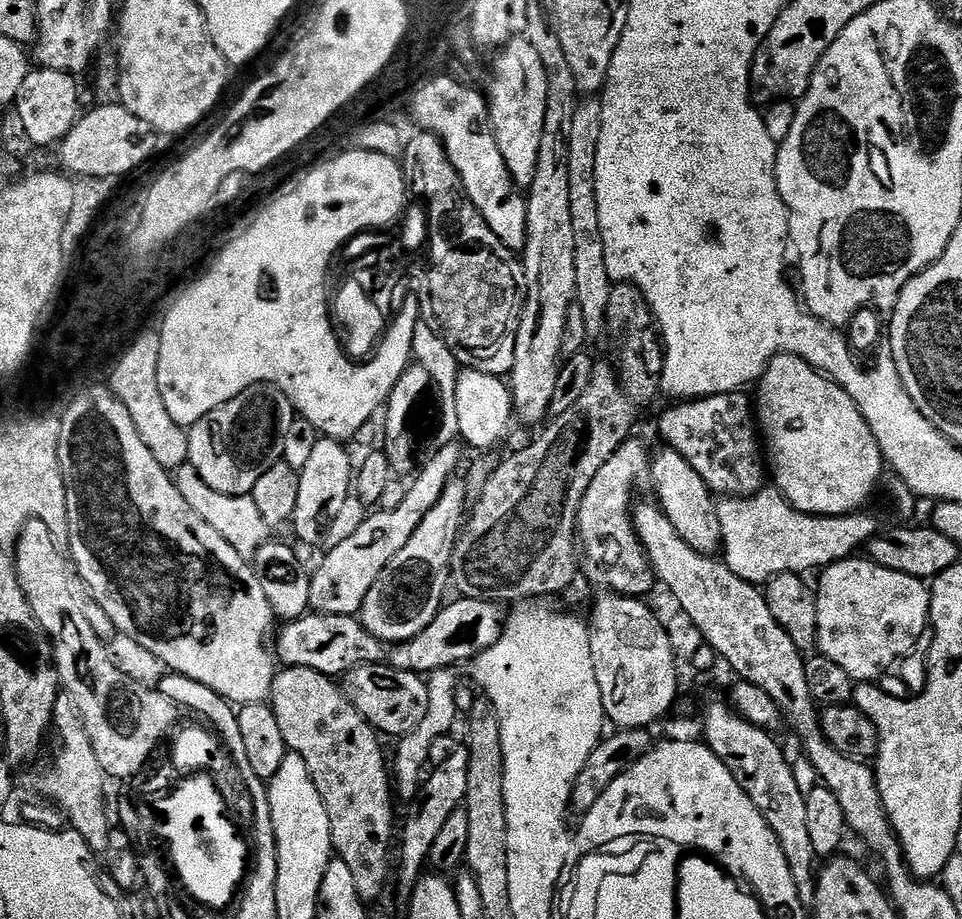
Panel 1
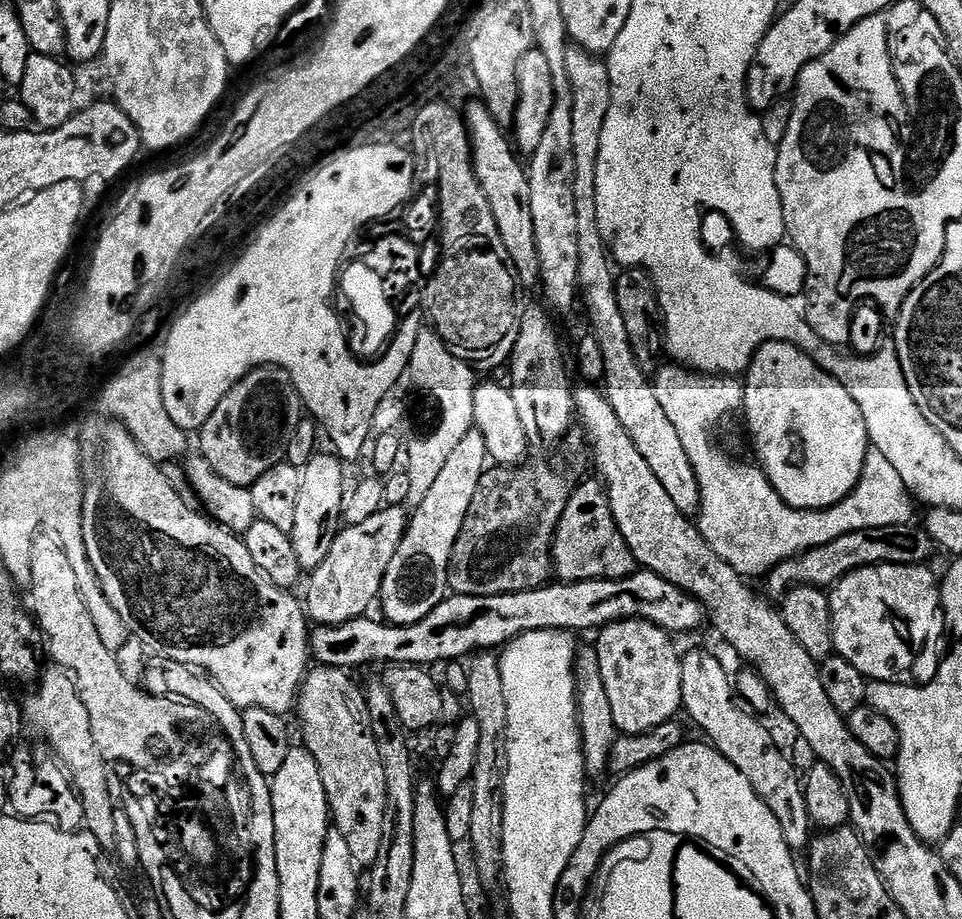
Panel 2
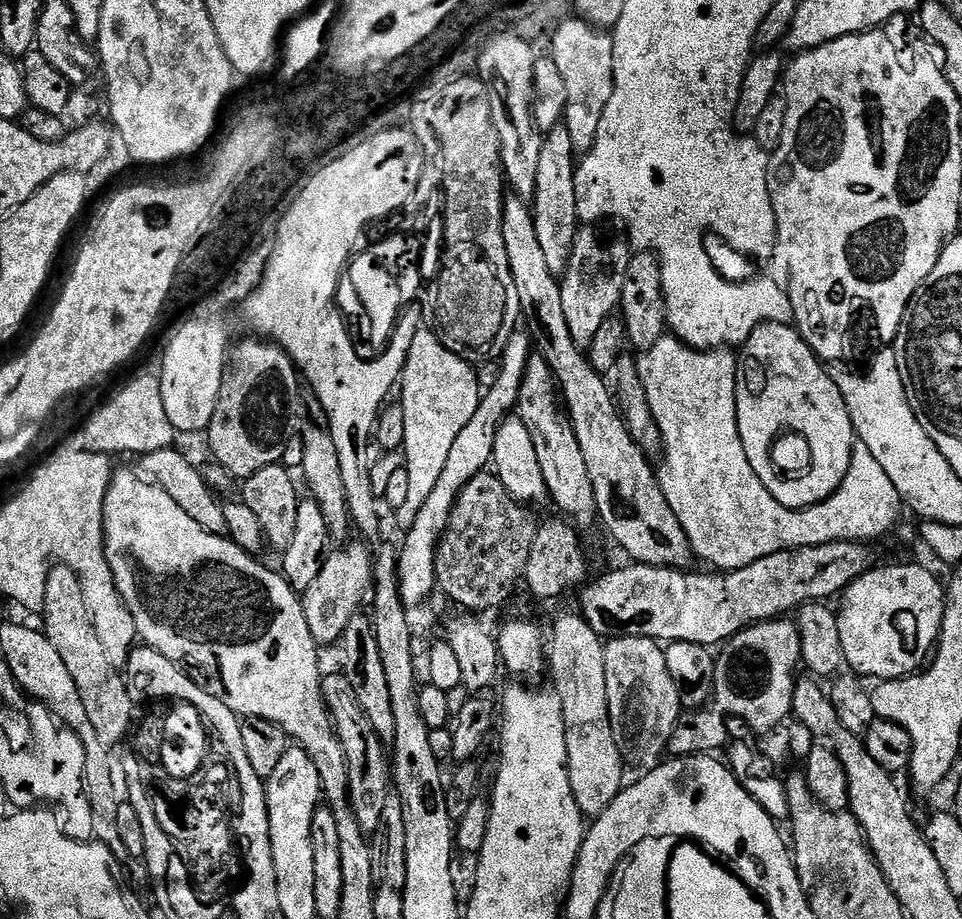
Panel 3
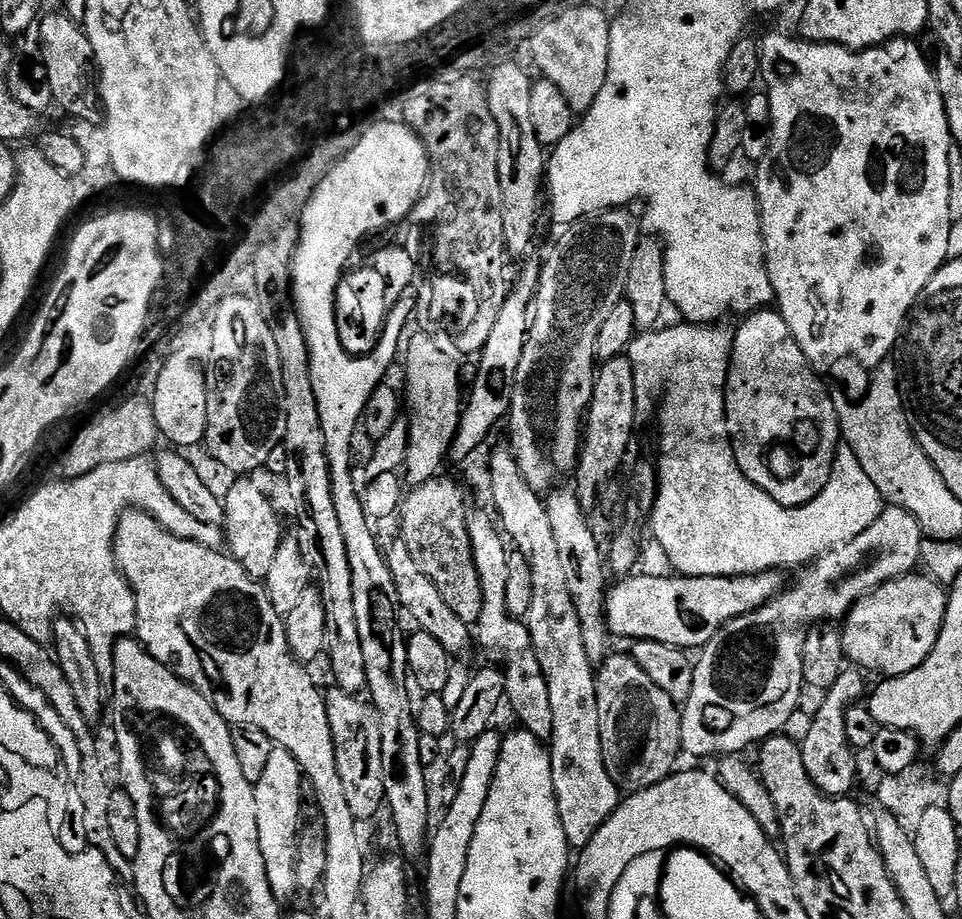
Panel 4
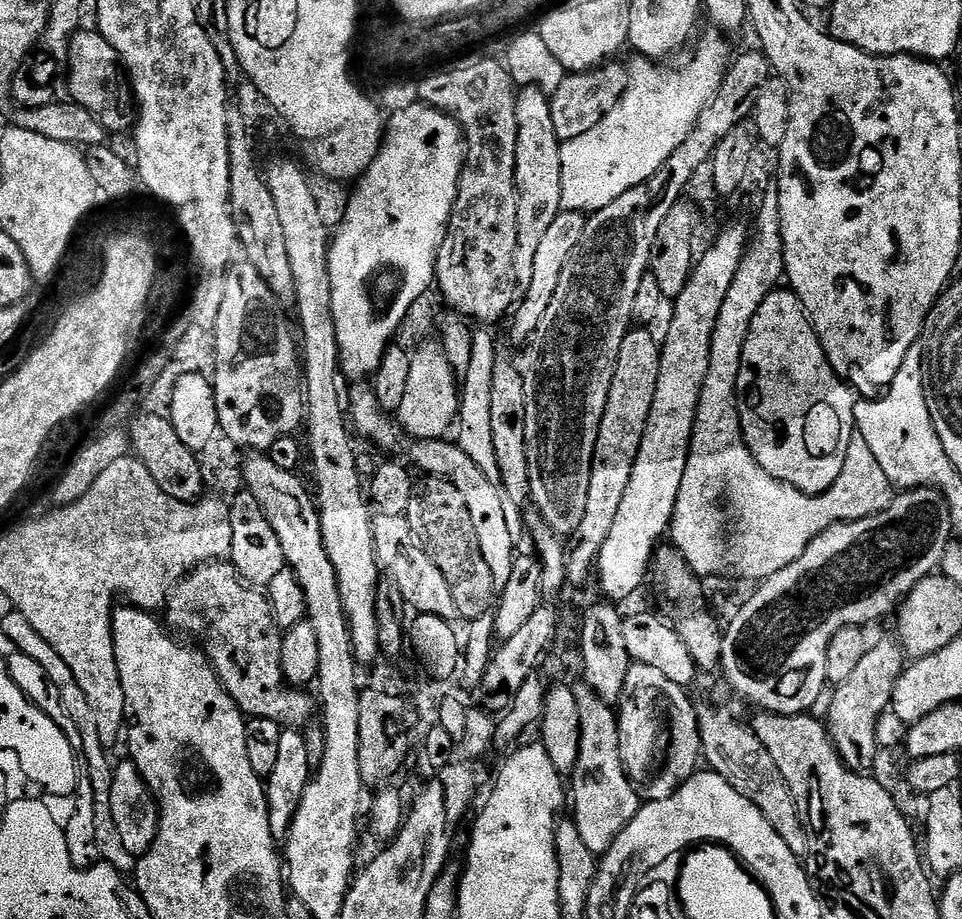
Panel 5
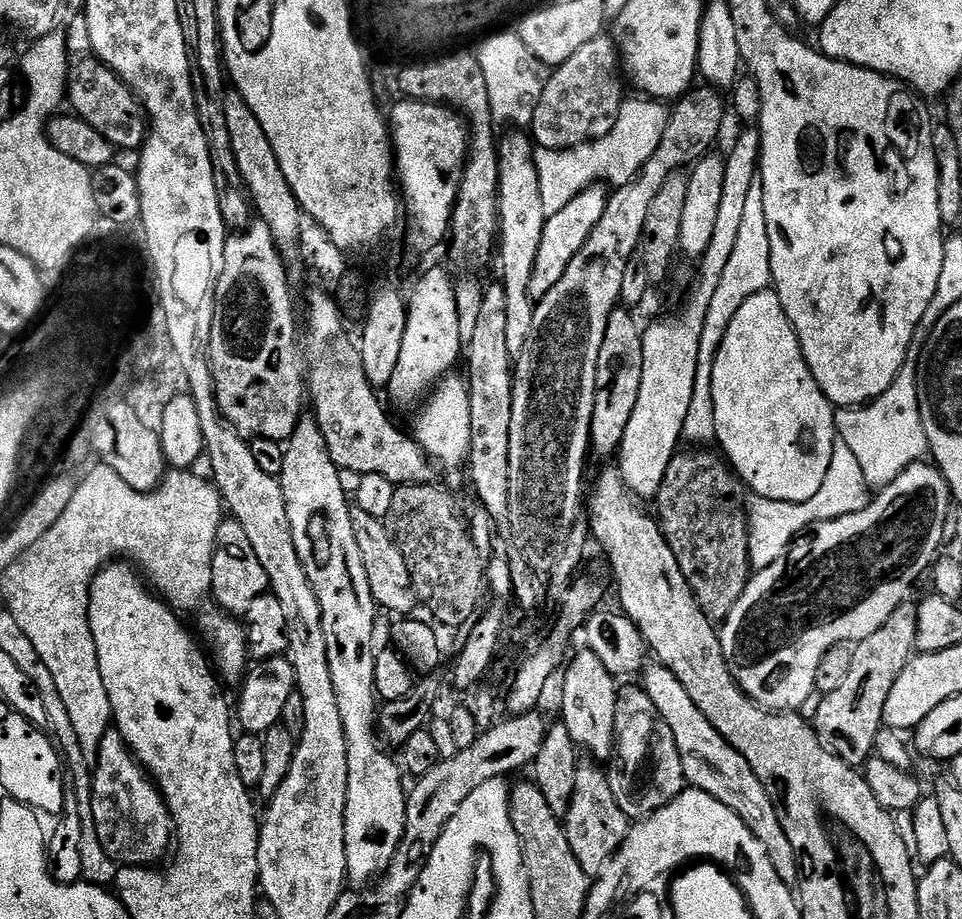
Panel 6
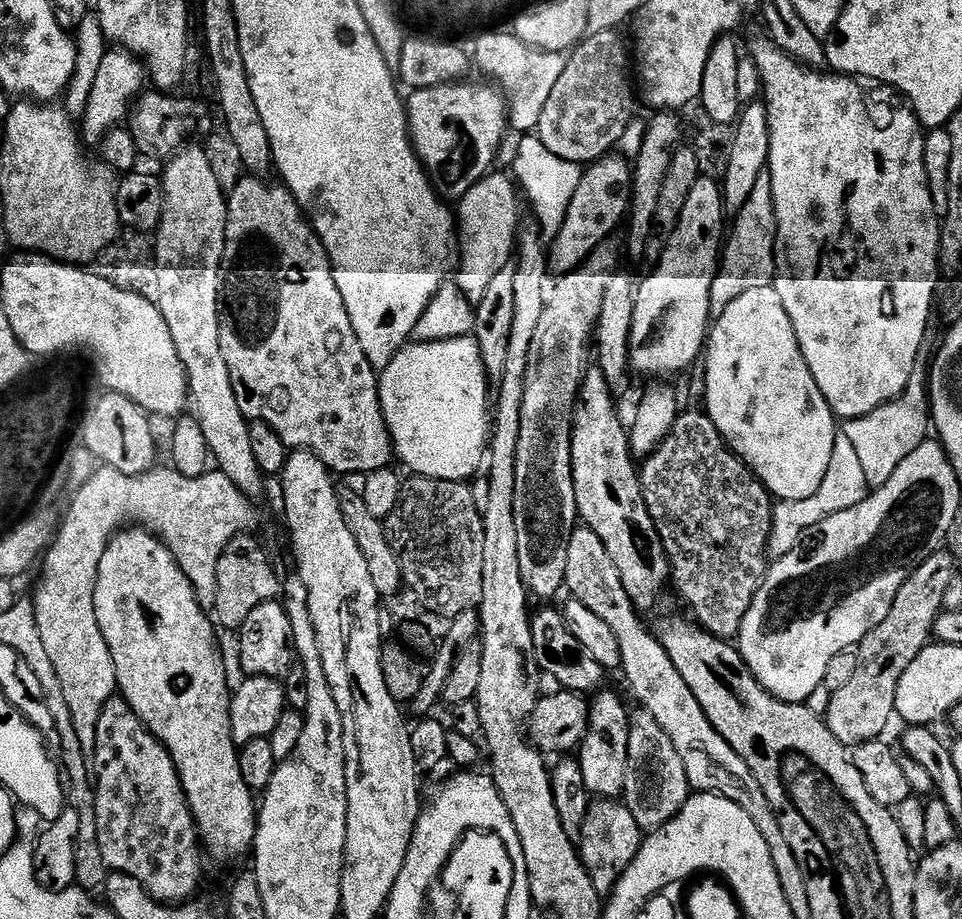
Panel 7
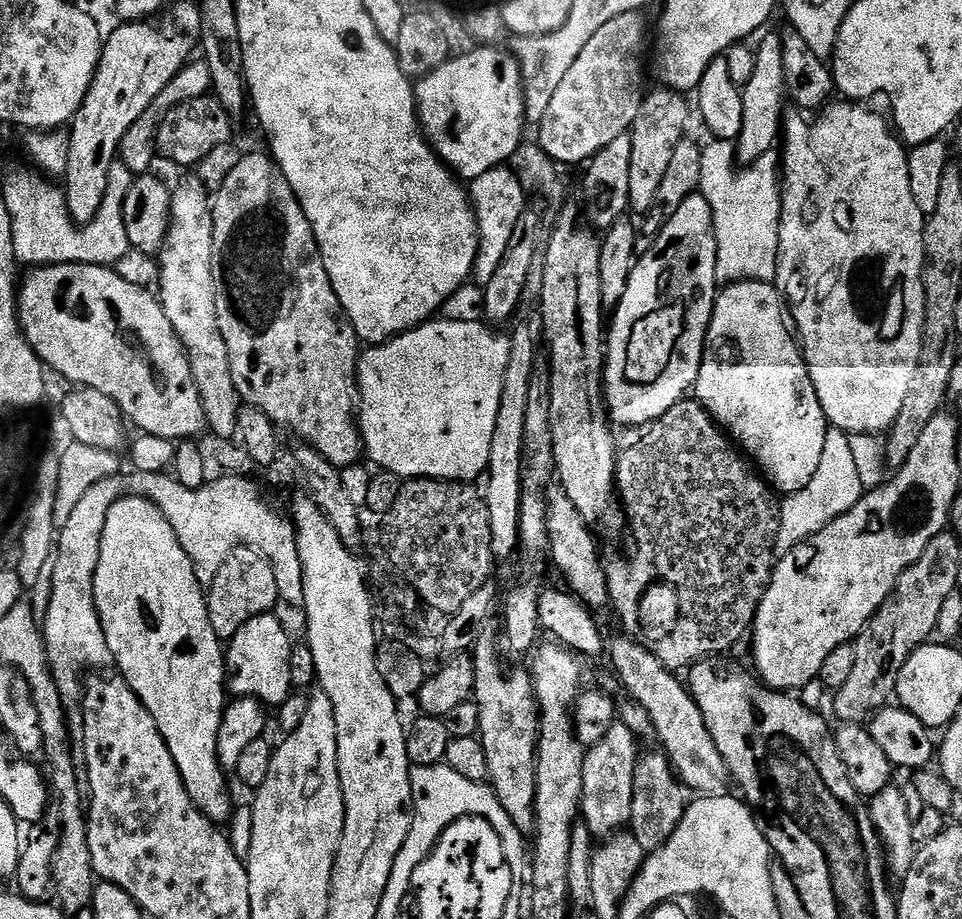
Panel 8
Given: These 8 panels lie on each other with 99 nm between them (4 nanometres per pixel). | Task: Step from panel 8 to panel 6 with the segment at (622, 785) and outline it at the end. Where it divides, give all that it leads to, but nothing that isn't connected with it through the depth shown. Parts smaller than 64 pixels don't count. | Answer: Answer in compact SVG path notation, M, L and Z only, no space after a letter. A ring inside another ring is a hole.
M604 668L597 670L568 670L564 676L564 720L565 727L577 749L593 752L596 756L613 755L616 746L614 714L616 713L617 677Z

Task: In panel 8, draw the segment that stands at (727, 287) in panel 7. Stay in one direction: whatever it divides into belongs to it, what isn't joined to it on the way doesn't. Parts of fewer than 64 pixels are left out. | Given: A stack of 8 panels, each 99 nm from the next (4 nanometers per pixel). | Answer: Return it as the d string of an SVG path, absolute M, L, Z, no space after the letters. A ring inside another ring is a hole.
M713 139L709 143L702 148L702 178L698 192L706 198L712 211L712 225L718 242L717 285L741 284L744 280L757 280L763 284L775 281L780 245L781 157L775 151L770 151L762 154L758 162L739 168L733 141Z

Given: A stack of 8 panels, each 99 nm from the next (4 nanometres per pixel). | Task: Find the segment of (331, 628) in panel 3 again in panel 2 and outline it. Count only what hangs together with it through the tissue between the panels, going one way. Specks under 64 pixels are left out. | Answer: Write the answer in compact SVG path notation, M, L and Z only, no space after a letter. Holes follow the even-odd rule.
M384 506L379 512L367 518L366 522L357 525L341 527L336 533L334 542L330 546L330 554L311 573L312 581L308 584L308 604L306 600L306 612L315 623L320 626L333 624L345 624L351 620L359 620L365 615L368 607L377 603L380 587L384 581L386 570L390 566L390 558L398 550L402 542L404 532L408 528L409 513L403 507Z

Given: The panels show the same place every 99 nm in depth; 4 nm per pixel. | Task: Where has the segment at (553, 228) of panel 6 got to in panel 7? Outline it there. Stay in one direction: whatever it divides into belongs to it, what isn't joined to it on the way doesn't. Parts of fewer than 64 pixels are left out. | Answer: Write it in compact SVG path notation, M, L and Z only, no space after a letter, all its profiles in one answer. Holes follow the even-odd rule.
M620 154L601 156L583 169L574 198L566 210L560 233L550 244L550 268L553 273L575 272L588 257L605 243L604 240L616 227L625 223L630 211L630 185L632 168Z

